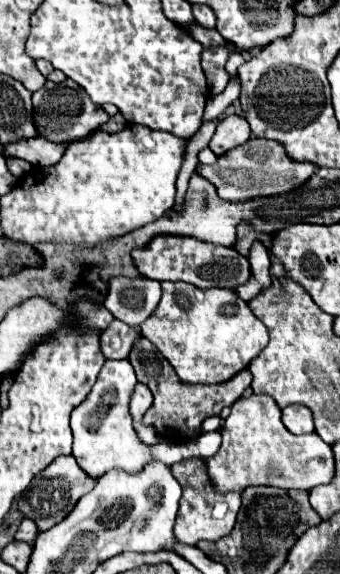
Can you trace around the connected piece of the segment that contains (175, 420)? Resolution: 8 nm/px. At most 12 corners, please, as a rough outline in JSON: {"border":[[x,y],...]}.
{"border":[[147,340],[129,354],[155,400],[143,414],[163,440],[195,440],[231,406],[249,370],[217,386],[185,384]]}

